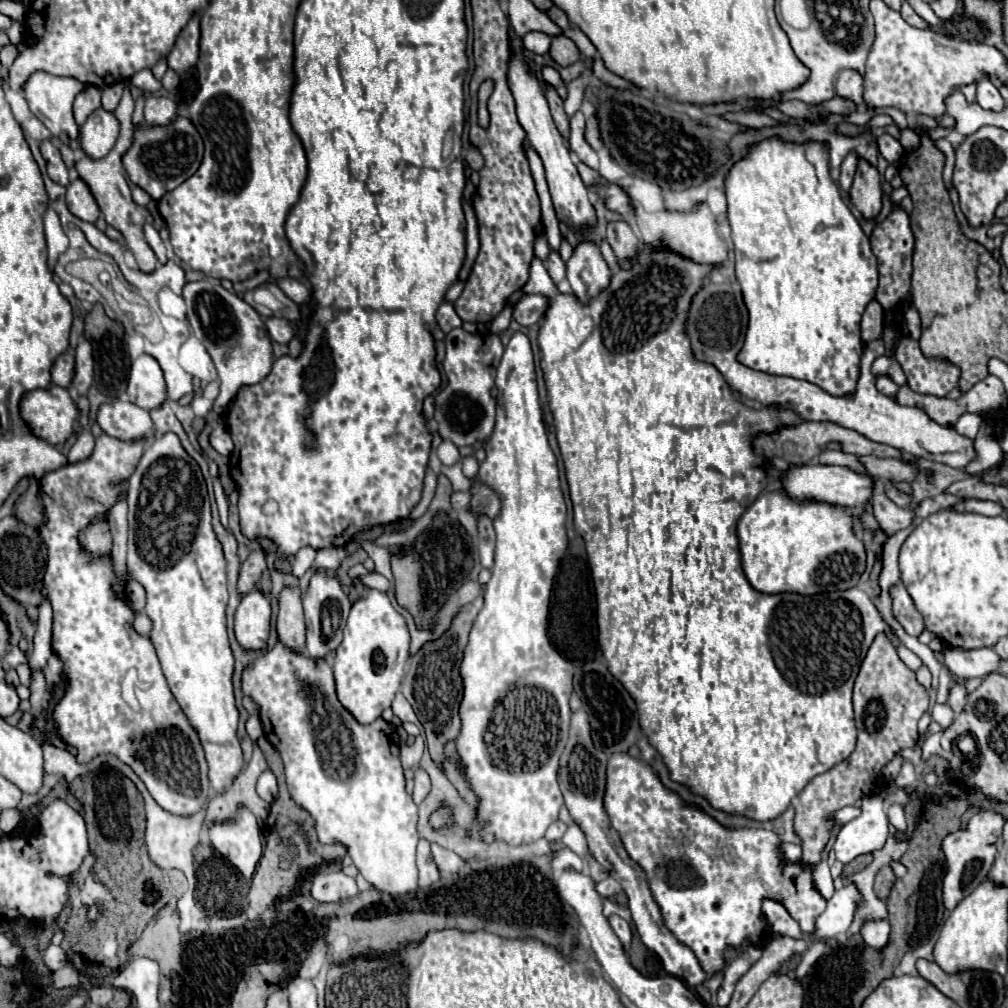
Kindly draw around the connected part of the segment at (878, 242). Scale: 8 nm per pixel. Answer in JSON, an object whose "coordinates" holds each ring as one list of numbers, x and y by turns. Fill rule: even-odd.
{"coordinates":[[898,205,886,221,878,223,872,237,872,253,878,261,878,273,880,273,880,285,876,291,876,299,882,303,882,307,898,307,910,293,910,275,912,275,912,253,914,253,914,235,910,229,910,217]]}

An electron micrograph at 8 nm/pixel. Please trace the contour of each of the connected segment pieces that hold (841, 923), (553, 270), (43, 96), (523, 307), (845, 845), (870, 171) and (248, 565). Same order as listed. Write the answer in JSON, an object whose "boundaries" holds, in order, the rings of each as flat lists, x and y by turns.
{"boundaries":[[[844,883,828,901,826,911,816,919,816,937,836,937,850,929,854,913,862,903,862,893,856,883]],[[550,251,550,257,544,263,548,267,548,275,552,275,552,281,558,285,562,279,566,279,566,271,564,271,564,261,560,259,560,255,556,251]],[[34,73,28,83,24,85,24,93,26,93,26,101,32,109,32,113,48,127,48,131,58,137,60,141,64,143,70,143,70,141,78,141,80,137,80,127,76,125,74,121,74,115,72,115,72,103,74,103,74,97,84,89,84,83,76,81,76,79,70,79,70,77,54,77,54,75,48,75,48,73]],[[524,295,514,305,514,319,524,327,534,327,540,323,540,315,544,315,544,307,548,307,548,299,542,295]],[[870,795,862,799,860,817,846,823,834,843,836,859,850,863,860,855,880,851,888,839,888,819,884,811,884,799]],[[860,159,854,183,850,187,850,203,854,209,860,211,864,219,878,217,882,209,882,187,878,171]],[[256,551,250,553,248,559,244,561,242,569,240,569,240,577,238,577,238,593,240,595,248,595,248,591,252,591,256,587,256,583,262,577,262,571,266,569,266,561,264,561,264,551]]]}

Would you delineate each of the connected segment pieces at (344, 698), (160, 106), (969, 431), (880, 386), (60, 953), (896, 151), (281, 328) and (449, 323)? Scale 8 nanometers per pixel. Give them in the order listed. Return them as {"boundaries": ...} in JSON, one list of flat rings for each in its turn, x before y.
{"boundaries":[[[370,589,364,599,352,605,344,639,336,649,332,671,336,679,336,695,358,723,374,723,382,711,390,707,404,677,408,645,410,635,404,617,396,613,390,599,382,591]],[[148,97,144,105,144,119,148,127,164,127,178,115,178,103,170,97]],[[966,413,958,419,958,423,954,425,954,429,960,433,960,435,966,435,970,439,974,439,980,431,980,425,982,425,982,417,980,415,974,415,974,413]],[[879,376,876,378,876,387,879,392,888,397,894,397,894,393,898,391,898,385,888,376]],[[48,945,48,949,44,951,42,959,44,959,44,963,46,963,48,967,62,967,62,965,68,961,64,949,62,949,62,947,56,947,56,945]],[[882,133,882,135,878,137,878,149,880,149,882,157,884,157,886,161,890,161,890,163,898,161,898,159,902,157,902,153,904,153,900,141,894,139,894,137,888,135,888,133]],[[266,317,264,323,266,323,266,329,268,329,270,337,278,343,288,343,294,335,290,323,284,317]],[[444,301,440,305,440,309,436,313,436,321,438,321,438,325,440,325,440,329,444,333,448,333,448,331,452,331,456,327,462,327,462,319,456,315,456,309,452,307,450,301]]]}

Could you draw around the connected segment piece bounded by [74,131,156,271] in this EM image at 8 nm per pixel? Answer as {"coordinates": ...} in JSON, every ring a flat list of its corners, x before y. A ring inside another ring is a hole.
{"coordinates":[[130,131,128,137,120,137,120,139,116,141,116,151,112,151,112,153,106,155,104,159,94,159,94,161,92,161,90,157,82,157,80,161,76,161,74,167,76,167,78,175,80,175,80,179,90,187,90,191,92,191,92,195,94,195,94,199,96,199,96,203,98,203,104,219,106,219,106,223,112,225,112,227,116,227,116,229,124,235,126,245,128,245,128,249,132,251,136,263,138,263,138,269,142,269,142,271,152,271,152,269,156,267,156,255,154,255,154,251,148,247,148,243,144,241,143,233,143,225,151,216,151,213,146,207,136,205,136,203,132,201,132,197,130,197,130,187,128,187,126,177,124,177,124,173,122,173,122,169,124,169,122,157,126,155,128,147,132,147,132,139,134,139,134,133]]}

